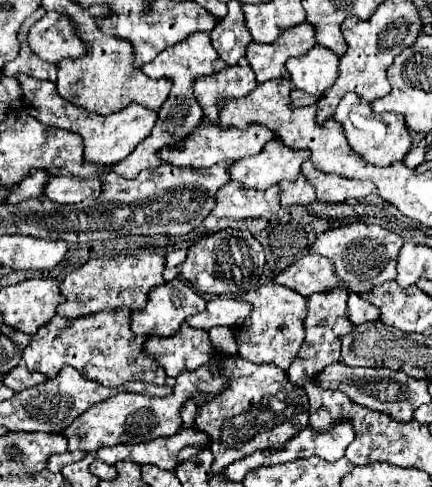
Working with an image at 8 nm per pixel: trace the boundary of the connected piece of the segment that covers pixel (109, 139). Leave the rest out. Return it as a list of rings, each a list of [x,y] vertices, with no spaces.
[[[17,76],[23,88],[23,104],[29,116],[39,120],[41,124],[51,124],[53,128],[65,128],[71,132],[77,132],[85,142],[85,158],[91,162],[103,162],[103,164],[115,164],[127,158],[135,146],[151,132],[151,128],[157,122],[157,112],[149,110],[141,104],[129,104],[123,110],[117,110],[113,114],[95,114],[89,110],[83,110],[81,106],[75,106],[71,102],[65,102],[59,94],[53,82],[49,80],[37,80],[31,76]]]

